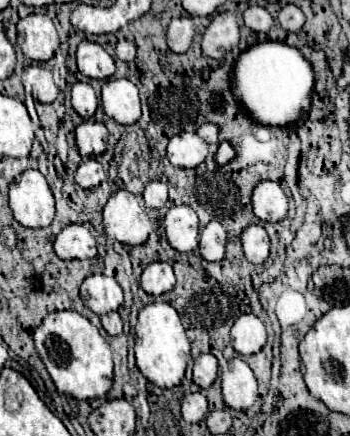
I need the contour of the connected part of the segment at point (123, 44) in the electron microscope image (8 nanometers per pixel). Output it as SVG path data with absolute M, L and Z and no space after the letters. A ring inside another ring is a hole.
M119 40L115 54L117 54L119 60L131 62L135 58L135 42L131 42L131 40Z

